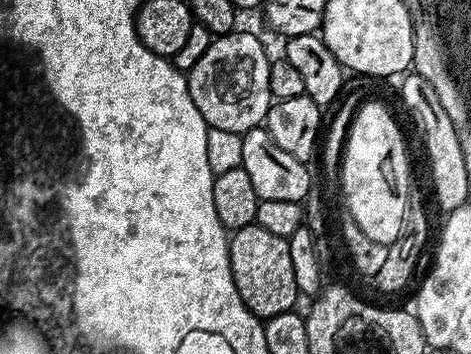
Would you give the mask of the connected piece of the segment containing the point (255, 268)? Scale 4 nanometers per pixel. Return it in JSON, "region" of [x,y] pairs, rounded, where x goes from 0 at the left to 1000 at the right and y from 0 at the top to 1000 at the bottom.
{"region":[[[541,633],[516,638],[486,669],[484,720],[497,802],[531,881],[567,904],[631,862],[624,743],[616,737],[616,689],[607,672],[582,667],[582,655],[565,655],[565,644]]]}

